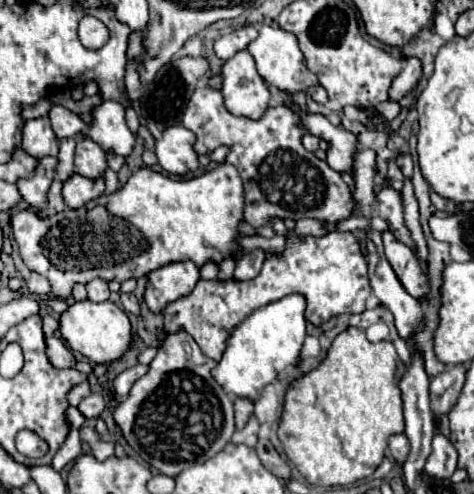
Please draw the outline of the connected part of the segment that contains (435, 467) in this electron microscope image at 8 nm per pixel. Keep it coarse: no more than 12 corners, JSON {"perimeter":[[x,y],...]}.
{"perimeter":[[435,424],[433,452],[425,472],[451,478],[457,468],[457,450]]}

